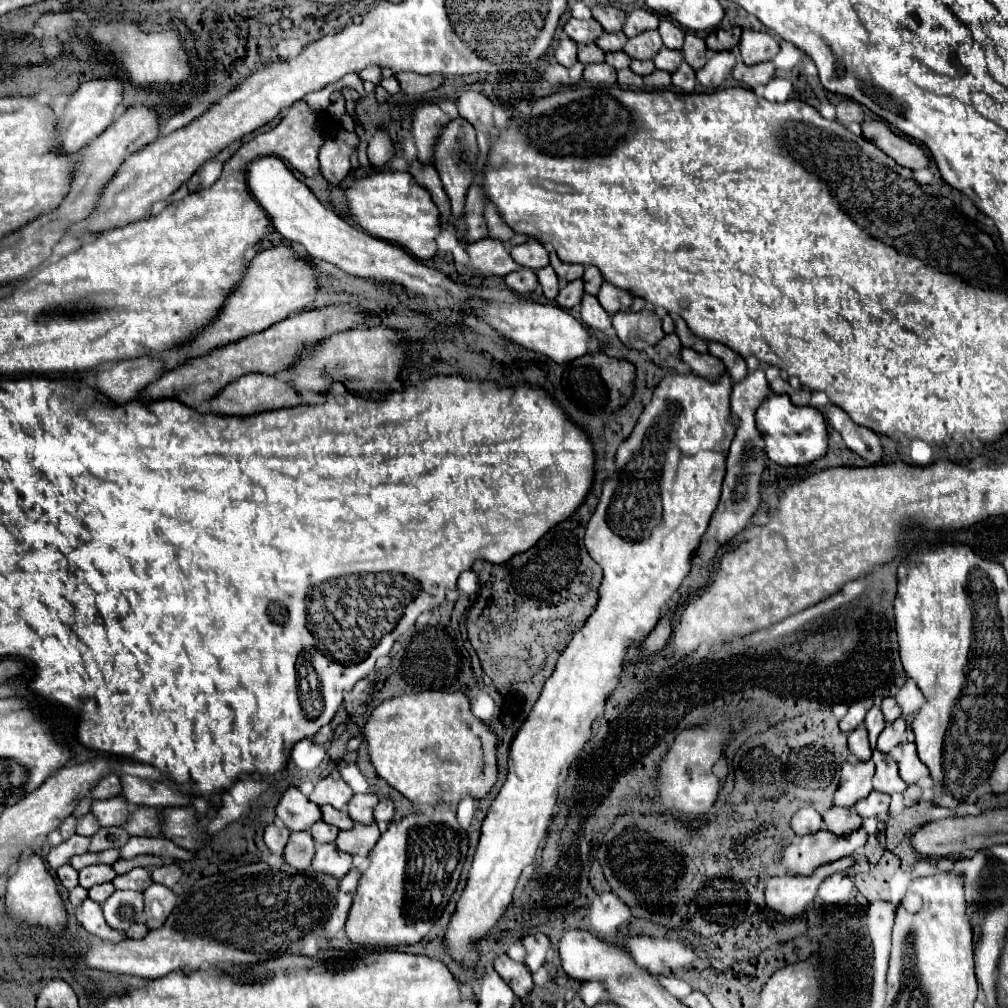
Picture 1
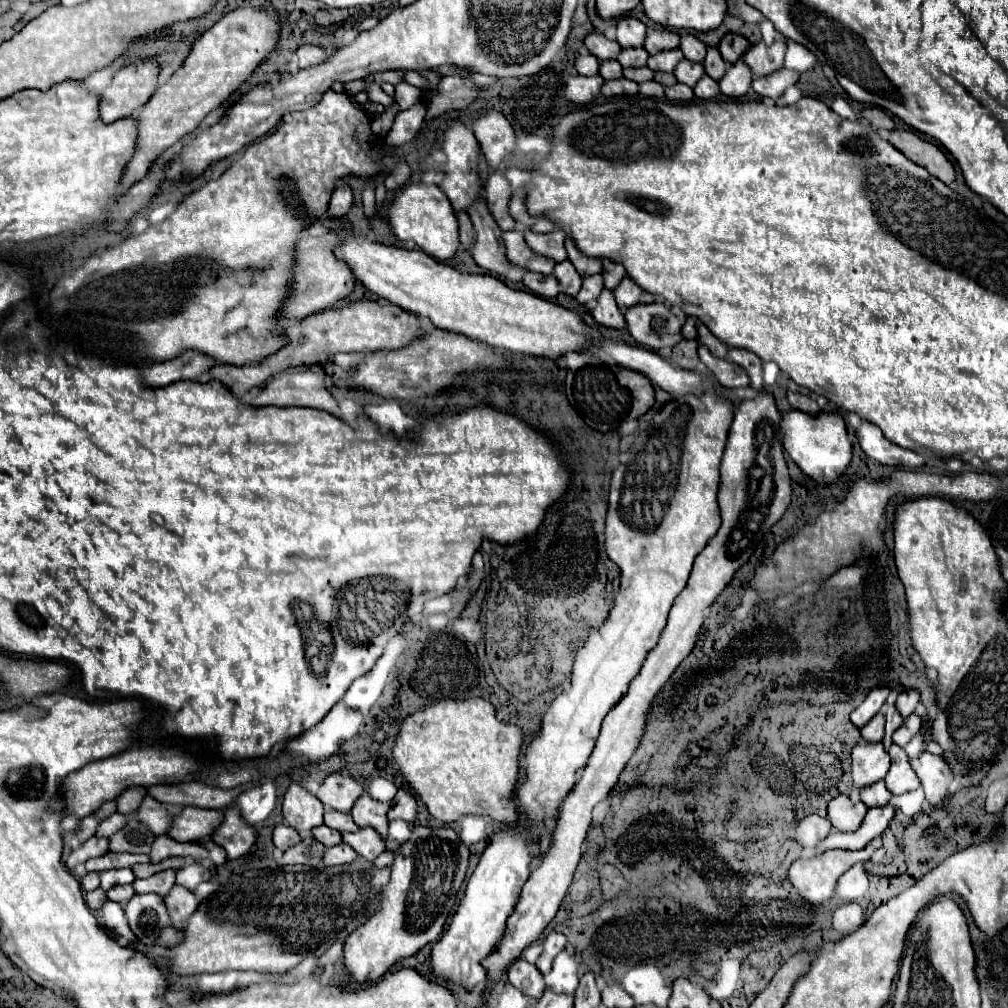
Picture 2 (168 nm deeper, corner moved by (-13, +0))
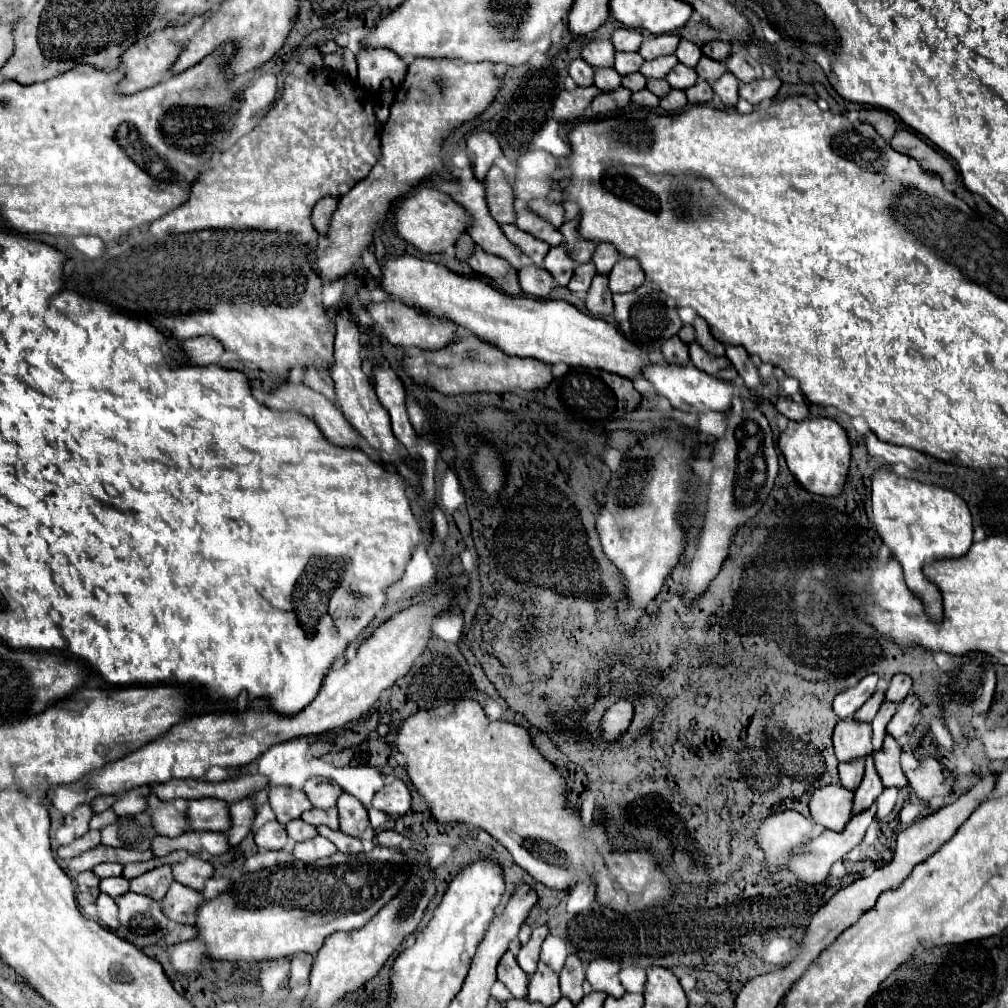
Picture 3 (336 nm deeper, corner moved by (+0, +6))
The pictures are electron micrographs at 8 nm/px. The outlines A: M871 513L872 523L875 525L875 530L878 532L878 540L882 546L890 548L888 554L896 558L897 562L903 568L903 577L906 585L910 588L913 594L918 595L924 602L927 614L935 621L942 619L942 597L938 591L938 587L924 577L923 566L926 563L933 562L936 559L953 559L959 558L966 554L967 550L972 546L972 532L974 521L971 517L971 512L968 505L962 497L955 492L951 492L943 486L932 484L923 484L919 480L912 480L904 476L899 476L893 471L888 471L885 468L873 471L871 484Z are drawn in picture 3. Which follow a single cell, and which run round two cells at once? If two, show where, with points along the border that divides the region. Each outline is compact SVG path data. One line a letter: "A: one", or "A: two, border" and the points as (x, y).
A: one

